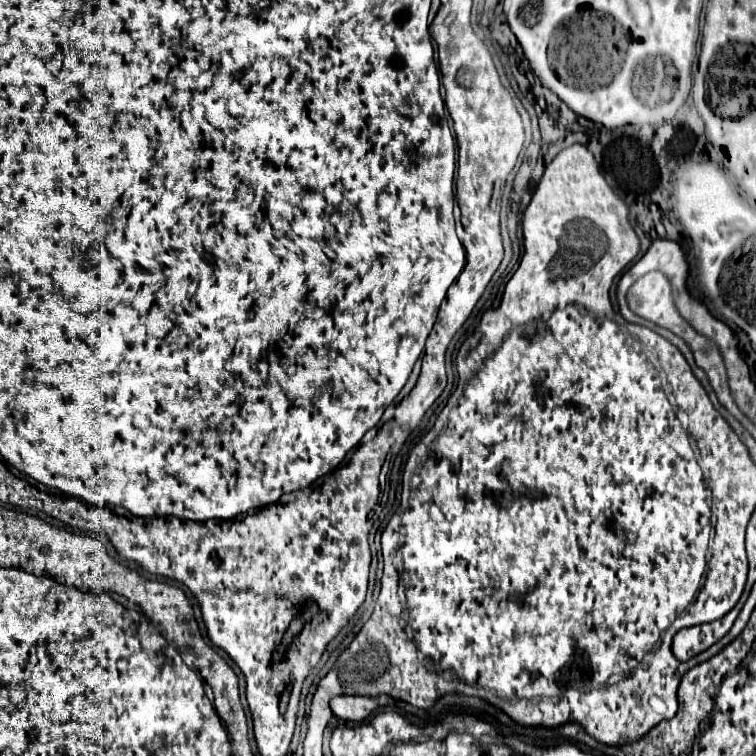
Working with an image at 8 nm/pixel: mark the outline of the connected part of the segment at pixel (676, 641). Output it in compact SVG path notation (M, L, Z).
M735 606L727 616L723 616L721 620L712 623L699 624L699 626L689 626L679 630L673 636L673 644L671 644L671 652L679 662L687 662L689 658L697 656L699 652L707 650L709 646L713 646L717 640L721 640L729 628L733 626L737 614L739 614L739 606Z

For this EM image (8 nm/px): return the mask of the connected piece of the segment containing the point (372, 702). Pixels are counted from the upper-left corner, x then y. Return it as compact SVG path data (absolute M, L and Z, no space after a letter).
M340 695L331 700L331 710L337 718L343 720L353 720L361 722L367 716L370 716L373 710L379 707L378 697L358 696L358 695Z

